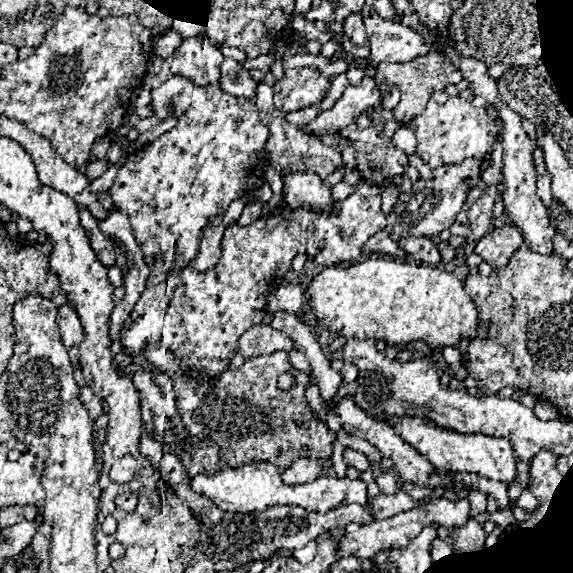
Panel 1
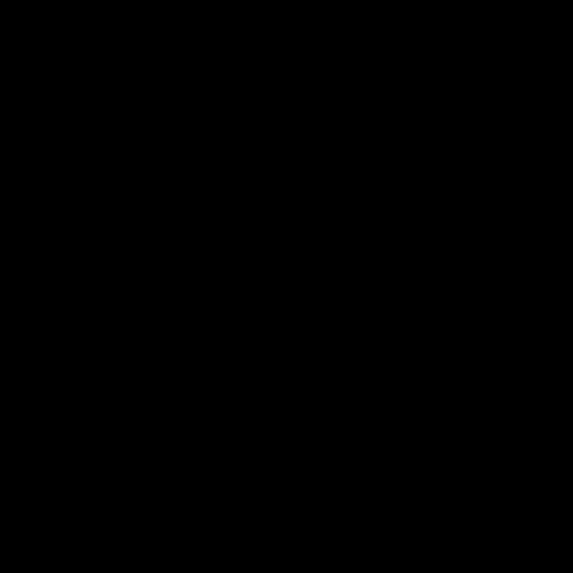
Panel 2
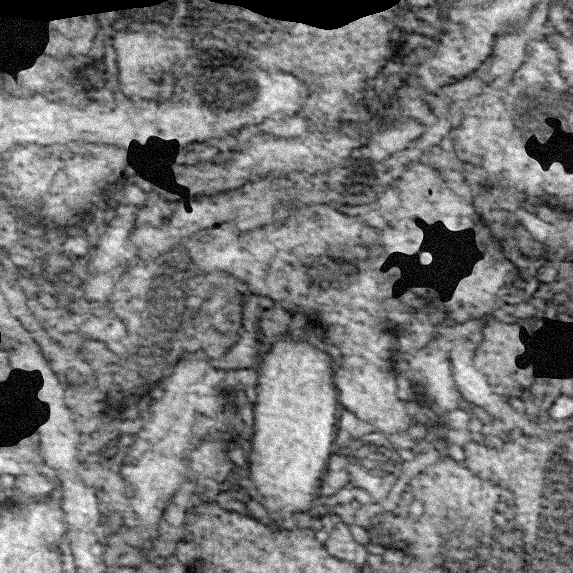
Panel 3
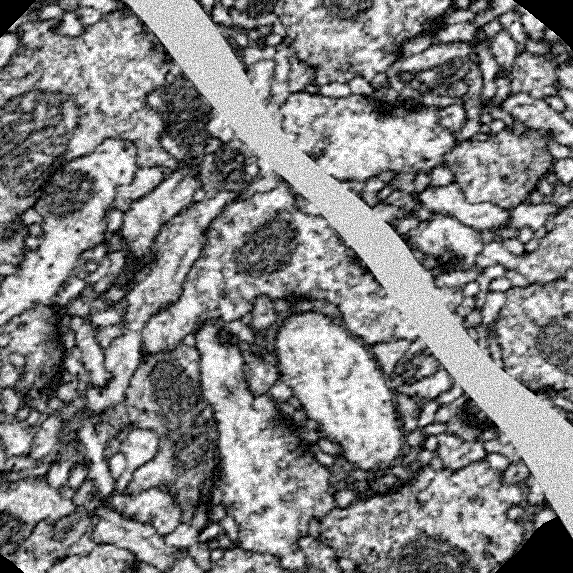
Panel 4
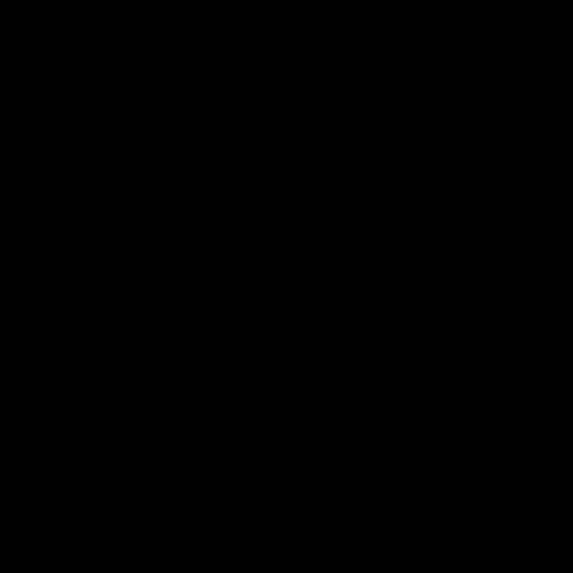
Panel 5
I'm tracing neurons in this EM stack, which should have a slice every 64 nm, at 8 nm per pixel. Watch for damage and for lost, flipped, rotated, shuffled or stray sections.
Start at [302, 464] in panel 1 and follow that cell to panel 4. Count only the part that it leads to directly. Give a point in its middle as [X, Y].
[140, 447]

